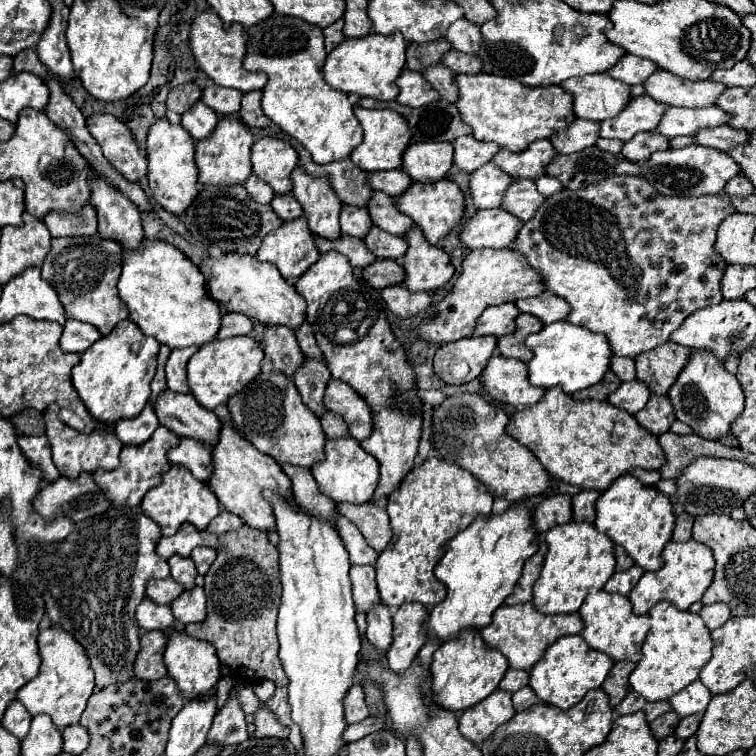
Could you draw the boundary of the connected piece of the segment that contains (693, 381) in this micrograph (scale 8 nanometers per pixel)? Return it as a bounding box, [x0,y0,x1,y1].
[668,349,744,439]

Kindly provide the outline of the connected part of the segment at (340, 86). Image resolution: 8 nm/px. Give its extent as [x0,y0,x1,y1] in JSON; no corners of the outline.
[322,33,406,101]

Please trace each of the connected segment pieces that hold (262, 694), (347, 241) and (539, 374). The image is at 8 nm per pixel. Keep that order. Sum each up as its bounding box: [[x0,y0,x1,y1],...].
[[254,679,276,699],[314,235,376,271],[526,321,612,393]]

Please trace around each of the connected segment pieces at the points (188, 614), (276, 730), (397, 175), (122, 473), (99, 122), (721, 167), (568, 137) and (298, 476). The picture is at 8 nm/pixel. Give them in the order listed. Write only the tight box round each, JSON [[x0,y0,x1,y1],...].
[[170,587,206,623],[254,707,288,739],[368,169,412,195],[94,427,178,509],[86,115,146,183],[638,145,740,195],[550,119,598,153],[282,465,336,523]]

